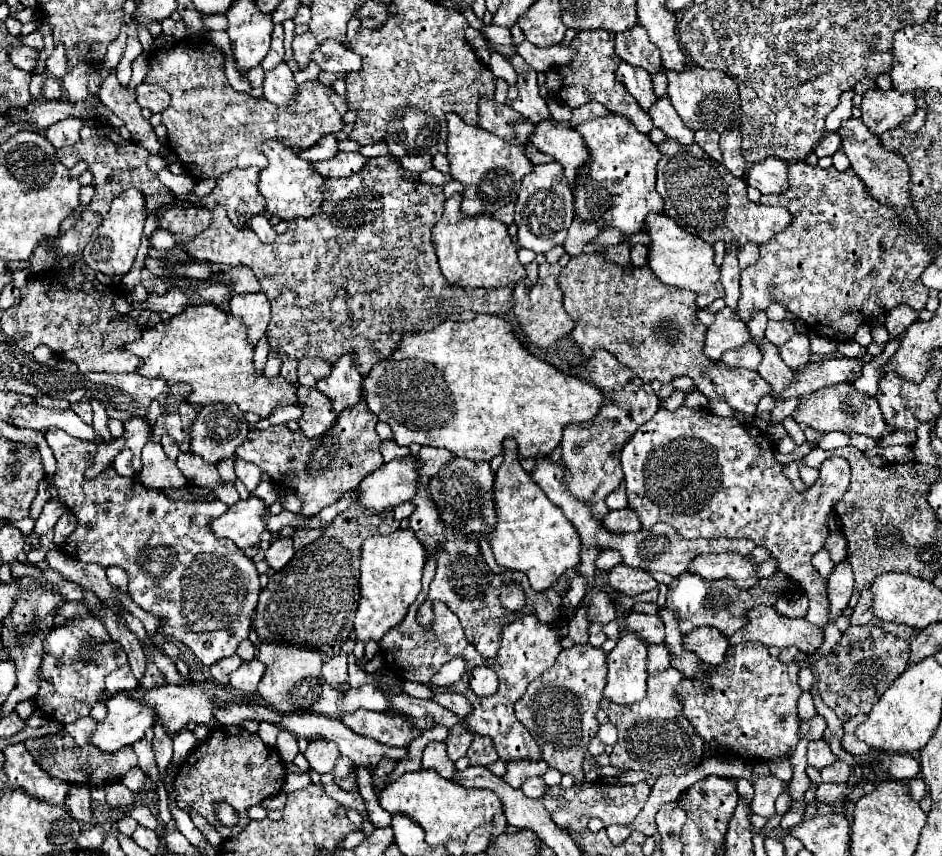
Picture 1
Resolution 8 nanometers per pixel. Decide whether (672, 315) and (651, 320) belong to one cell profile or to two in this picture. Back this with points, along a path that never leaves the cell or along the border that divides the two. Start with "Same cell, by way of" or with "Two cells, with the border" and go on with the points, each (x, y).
Same cell, by way of (661, 315)

